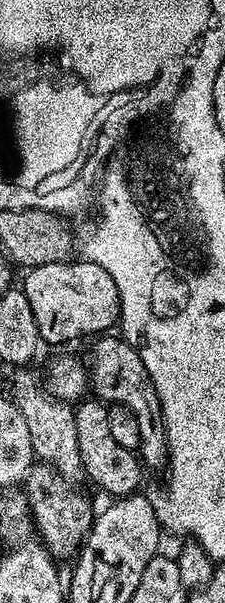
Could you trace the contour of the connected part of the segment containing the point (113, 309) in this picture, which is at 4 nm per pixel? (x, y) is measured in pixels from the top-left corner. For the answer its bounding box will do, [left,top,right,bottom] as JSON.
[21,258,119,345]

